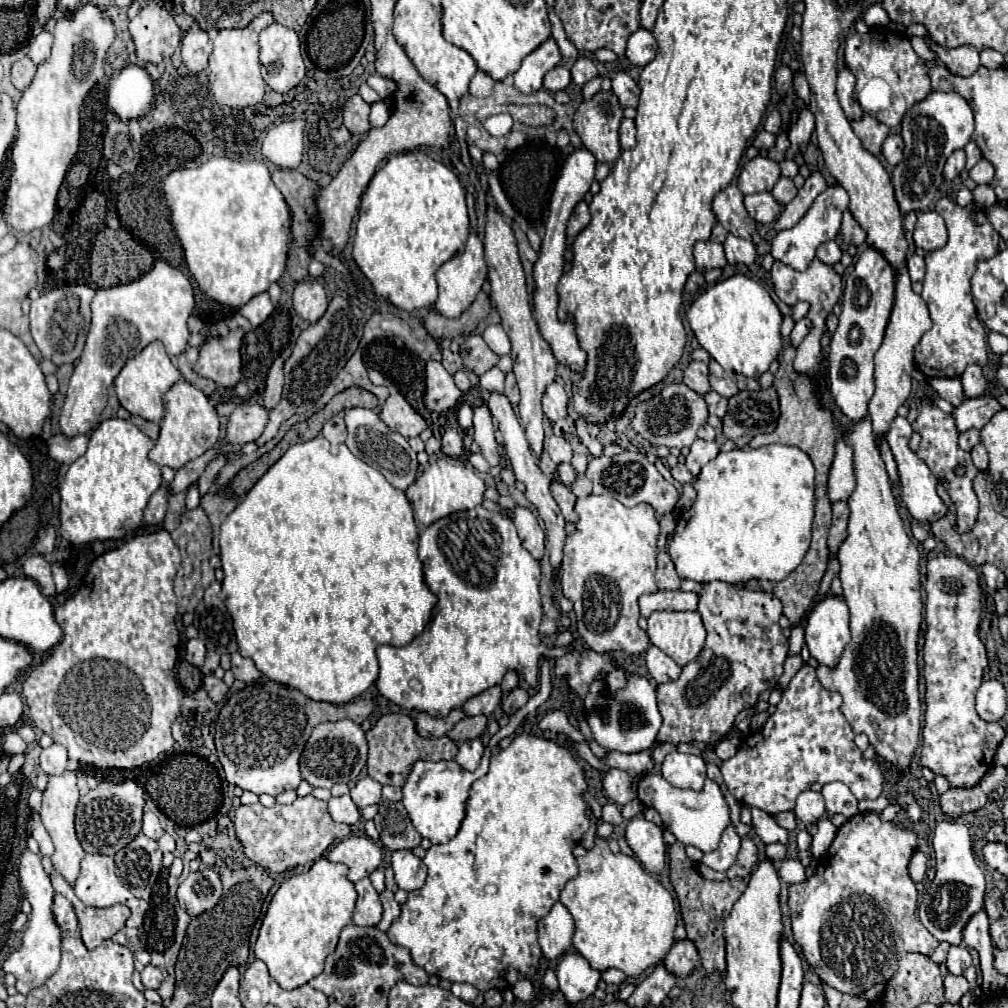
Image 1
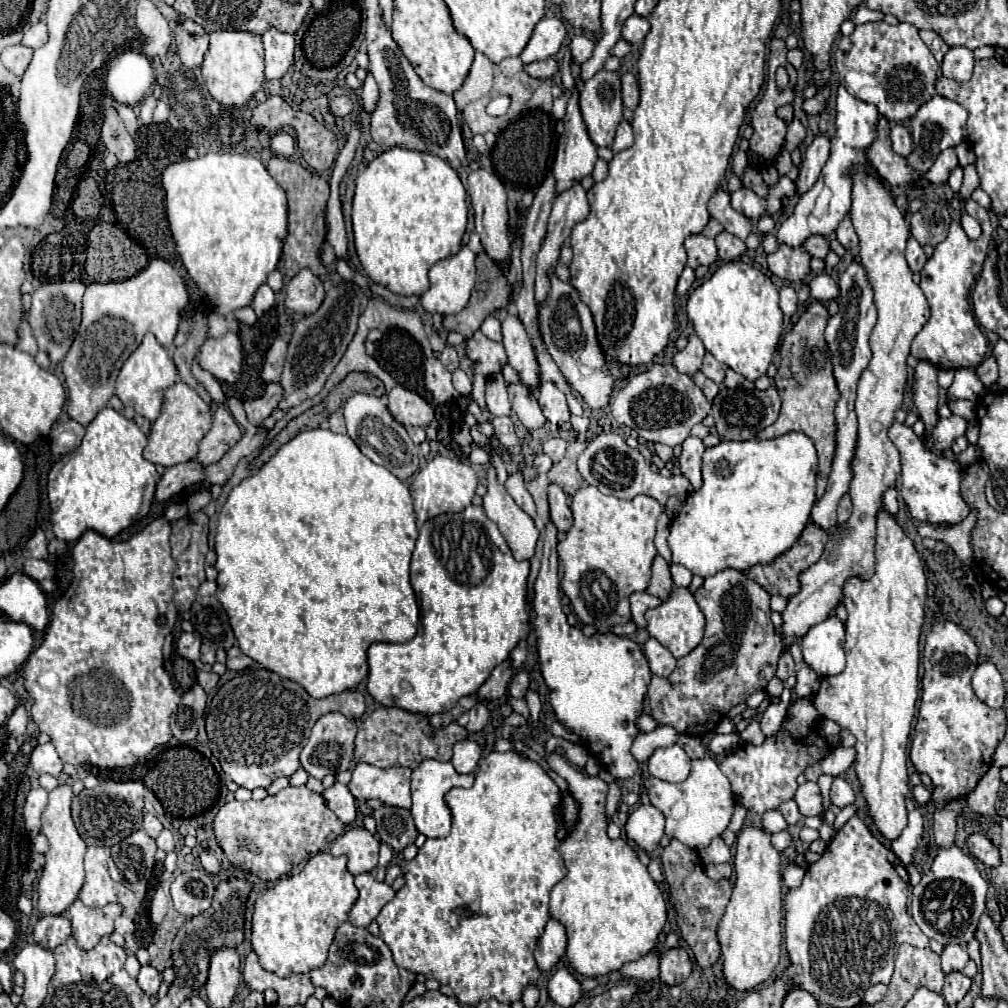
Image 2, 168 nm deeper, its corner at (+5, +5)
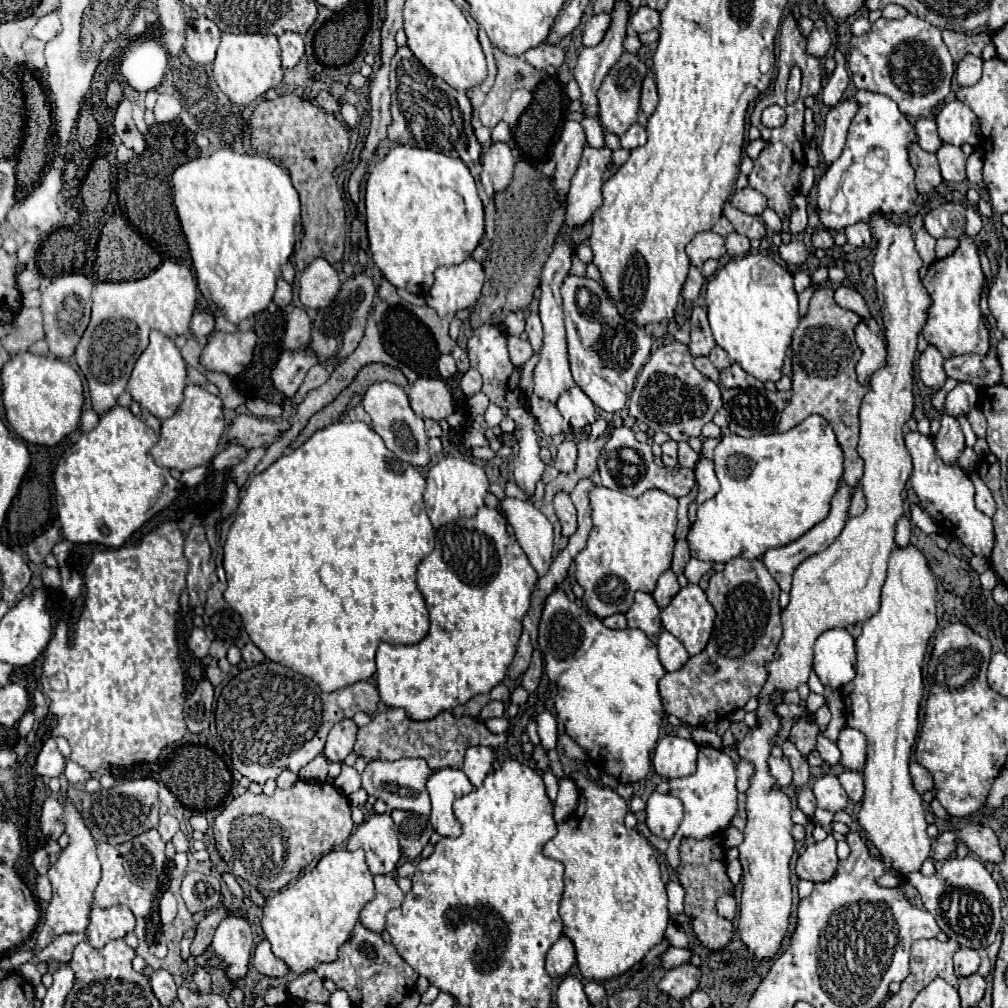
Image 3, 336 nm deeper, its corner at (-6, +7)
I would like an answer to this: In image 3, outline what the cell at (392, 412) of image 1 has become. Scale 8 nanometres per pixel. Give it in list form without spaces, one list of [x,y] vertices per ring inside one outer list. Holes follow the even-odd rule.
[[[418,378],[408,388],[410,406],[420,418],[442,420],[454,412],[452,392],[440,378]]]

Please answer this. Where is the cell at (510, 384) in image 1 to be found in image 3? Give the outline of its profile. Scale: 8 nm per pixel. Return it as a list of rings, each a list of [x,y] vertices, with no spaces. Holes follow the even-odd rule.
[[[530,396],[528,400],[530,400],[530,410],[538,418],[538,424],[546,436],[556,436],[564,432],[564,418],[554,404],[550,404],[548,400],[540,400],[536,396]]]

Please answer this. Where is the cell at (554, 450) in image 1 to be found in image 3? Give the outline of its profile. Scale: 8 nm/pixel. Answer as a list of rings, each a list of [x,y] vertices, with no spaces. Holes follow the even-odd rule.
[[[562,442],[558,446],[558,454],[556,454],[552,466],[564,474],[572,472],[576,468],[576,444],[574,442]]]

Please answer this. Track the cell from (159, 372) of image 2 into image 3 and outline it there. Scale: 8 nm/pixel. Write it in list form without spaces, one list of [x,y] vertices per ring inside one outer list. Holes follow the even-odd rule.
[[[152,330],[150,344],[136,360],[136,366],[128,380],[128,392],[132,394],[132,400],[136,400],[144,410],[154,414],[156,418],[164,420],[172,416],[180,406],[184,386],[186,386],[186,362],[180,356],[180,350],[168,336],[160,334],[158,330]]]

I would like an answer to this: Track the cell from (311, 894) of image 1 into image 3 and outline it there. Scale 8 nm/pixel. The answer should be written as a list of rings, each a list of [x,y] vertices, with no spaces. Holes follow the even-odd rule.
[[[364,850],[328,852],[314,870],[306,872],[266,902],[262,928],[272,944],[272,952],[296,974],[304,974],[322,962],[334,962],[338,948],[350,938],[360,910],[374,898],[372,878]]]

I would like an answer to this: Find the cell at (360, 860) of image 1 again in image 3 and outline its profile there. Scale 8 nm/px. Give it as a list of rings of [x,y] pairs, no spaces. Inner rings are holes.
[[[388,812],[372,814],[356,828],[348,840],[348,850],[358,848],[366,852],[366,862],[374,876],[392,874],[396,870],[400,860],[400,846],[392,816]]]

